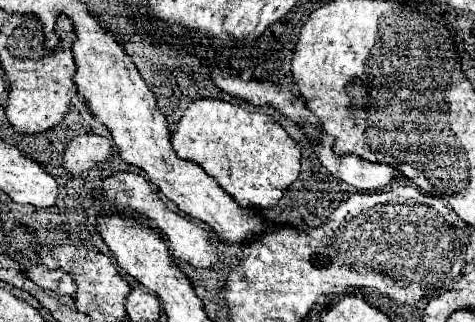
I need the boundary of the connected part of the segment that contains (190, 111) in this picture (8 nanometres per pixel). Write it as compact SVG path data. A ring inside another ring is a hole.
M201 98L201 100L191 102L191 106L185 110L185 114L177 126L179 128L171 136L175 154L183 160L199 164L241 206L253 206L253 208L277 206L277 202L283 196L283 190L287 190L289 184L293 184L299 176L301 152L299 152L297 144L289 138L289 134L271 116L245 110L239 104L213 100L213 98Z

